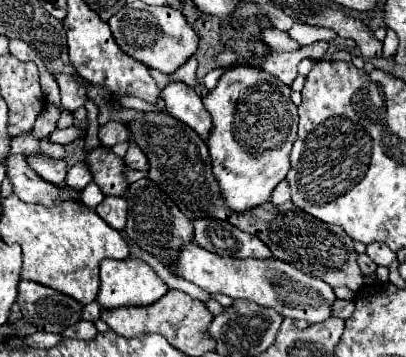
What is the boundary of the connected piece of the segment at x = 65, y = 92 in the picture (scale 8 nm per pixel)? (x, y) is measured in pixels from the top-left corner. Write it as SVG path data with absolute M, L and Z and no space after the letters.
M56 74L56 82L58 82L58 86L60 86L62 106L64 106L68 112L74 112L74 110L78 110L80 106L84 106L84 102L86 102L86 88L84 88L74 76Z

